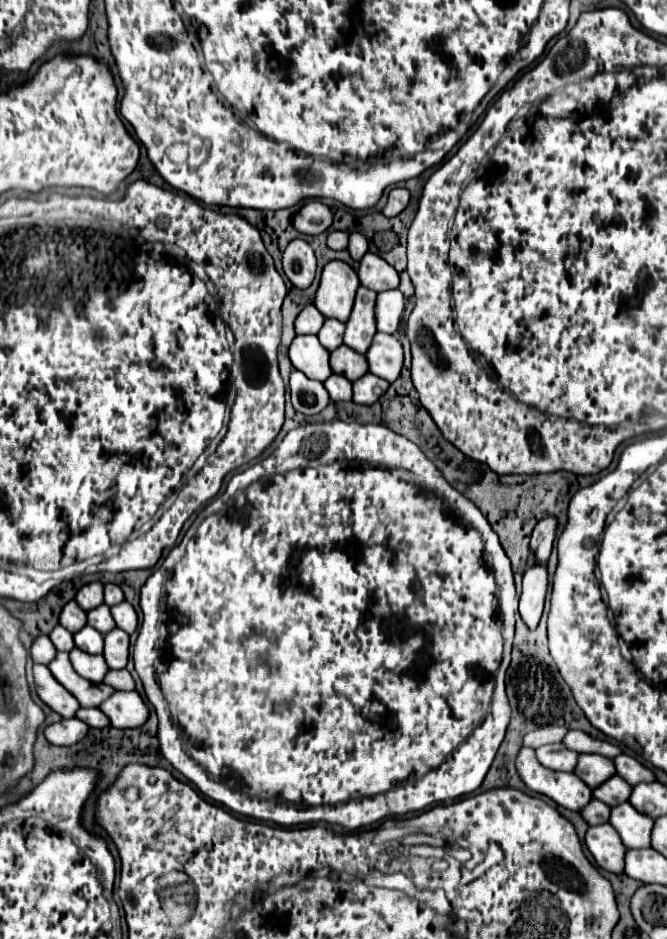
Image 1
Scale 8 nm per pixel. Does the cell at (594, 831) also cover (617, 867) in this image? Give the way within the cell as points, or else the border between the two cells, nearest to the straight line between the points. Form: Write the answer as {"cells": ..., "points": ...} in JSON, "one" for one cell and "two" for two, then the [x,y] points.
{"cells":"one","points":[[616,844]]}

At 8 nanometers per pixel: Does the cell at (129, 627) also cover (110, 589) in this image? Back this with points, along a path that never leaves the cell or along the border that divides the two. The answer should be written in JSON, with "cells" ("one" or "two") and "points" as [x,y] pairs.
{"cells":"two","points":[[110,607],[120,604],[126,597]]}

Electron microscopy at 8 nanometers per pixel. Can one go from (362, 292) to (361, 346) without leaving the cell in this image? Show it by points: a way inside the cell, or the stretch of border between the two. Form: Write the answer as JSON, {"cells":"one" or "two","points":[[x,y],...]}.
{"cells":"one","points":[[358,310]]}

